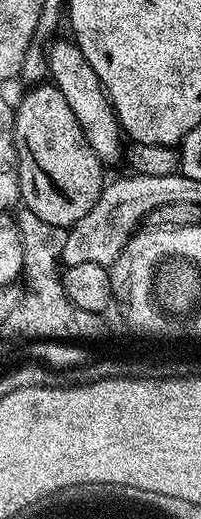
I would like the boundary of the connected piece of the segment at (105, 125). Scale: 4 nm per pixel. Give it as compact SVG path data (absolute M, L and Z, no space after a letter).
M59 40L50 47L47 58L50 81L59 89L61 96L65 96L69 108L73 108L73 116L77 116L77 124L81 124L81 132L85 132L85 140L89 140L89 148L97 152L97 156L104 164L111 164L118 158L120 161L125 154L123 128L119 125L119 118L115 114L115 109L111 107L111 100L97 72L93 72L89 60L85 60L81 48L75 45L74 41Z

